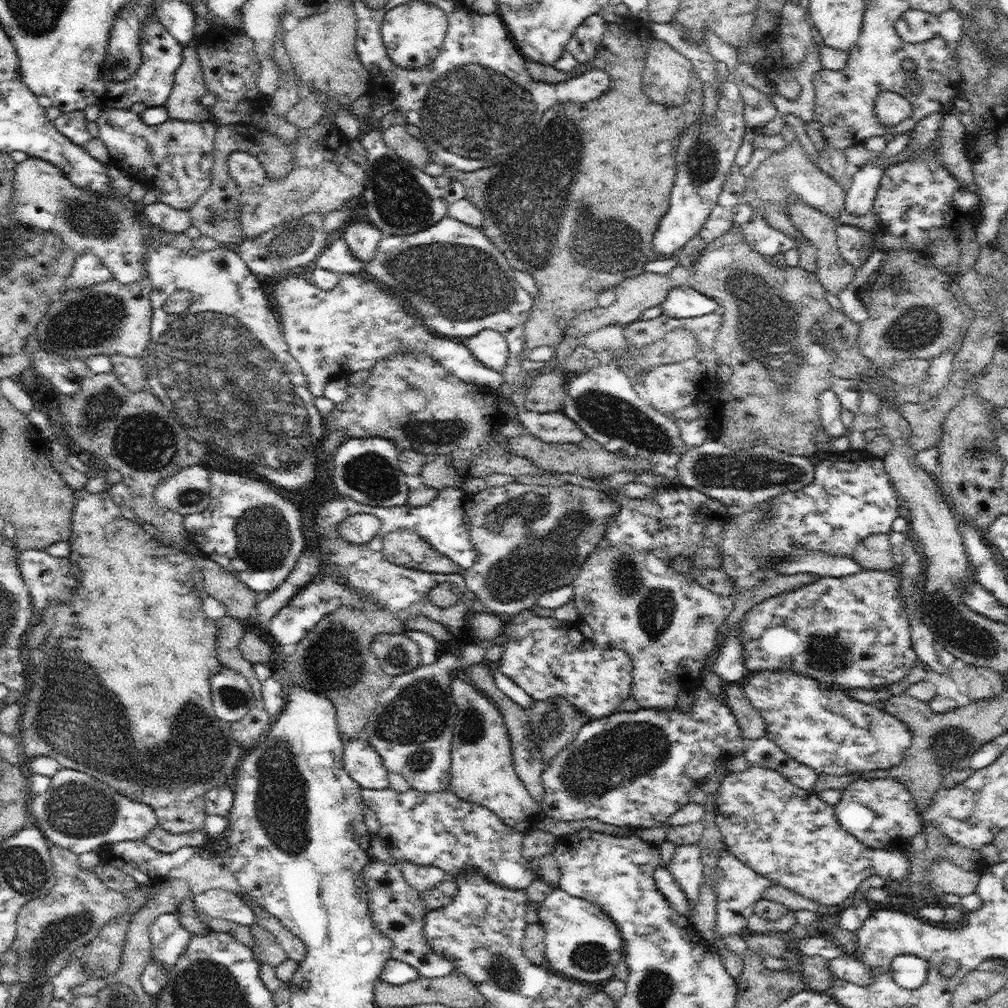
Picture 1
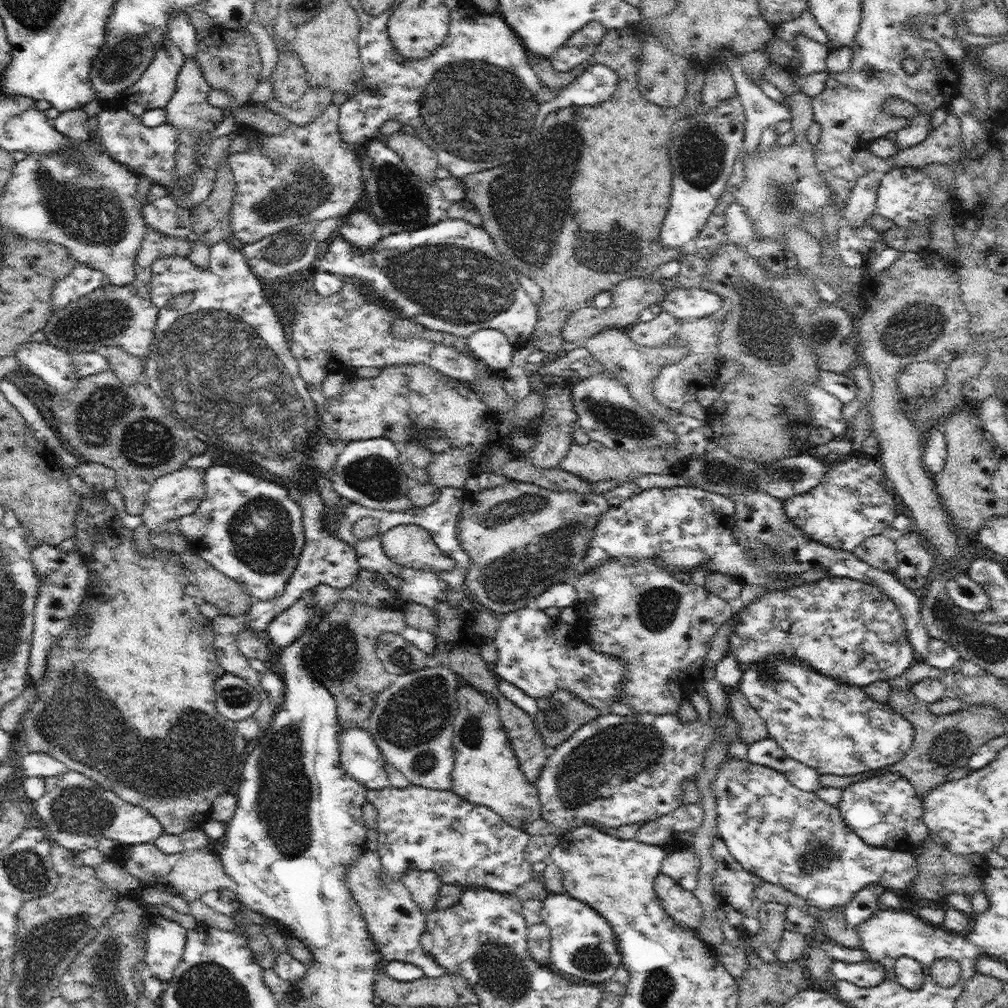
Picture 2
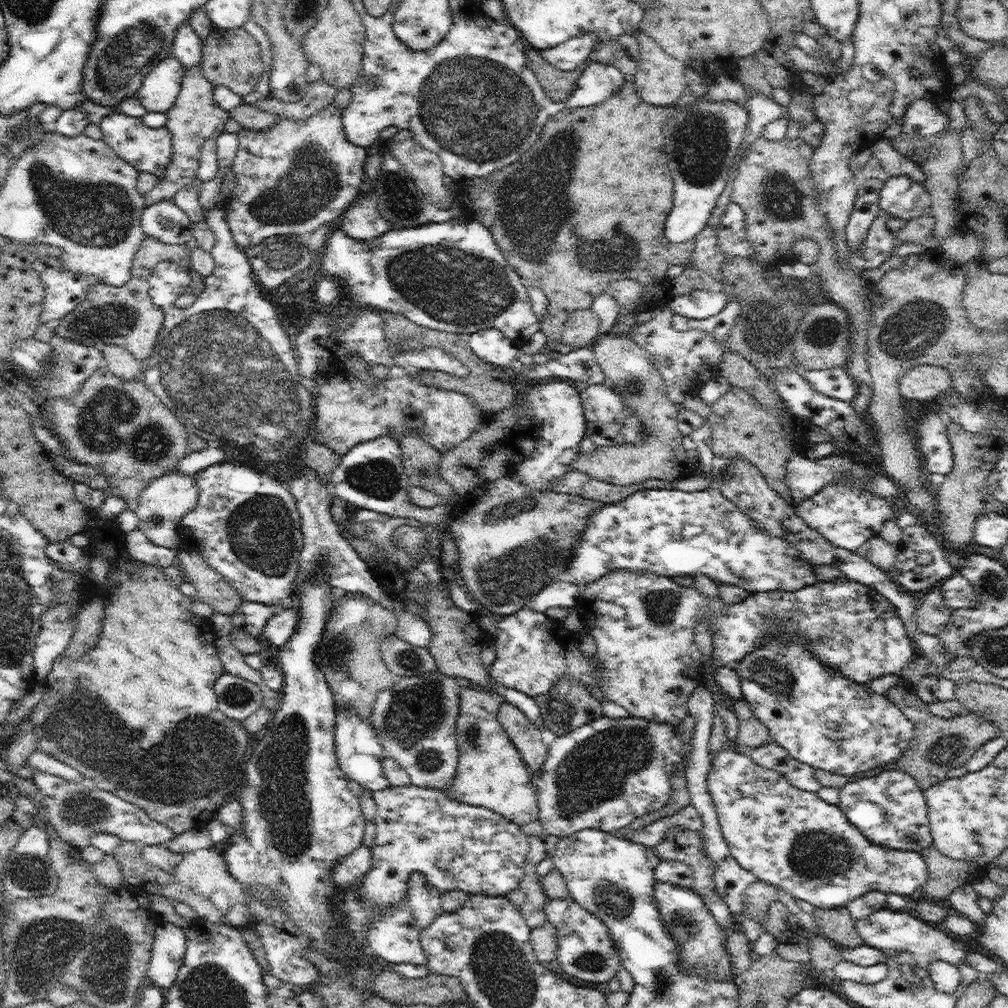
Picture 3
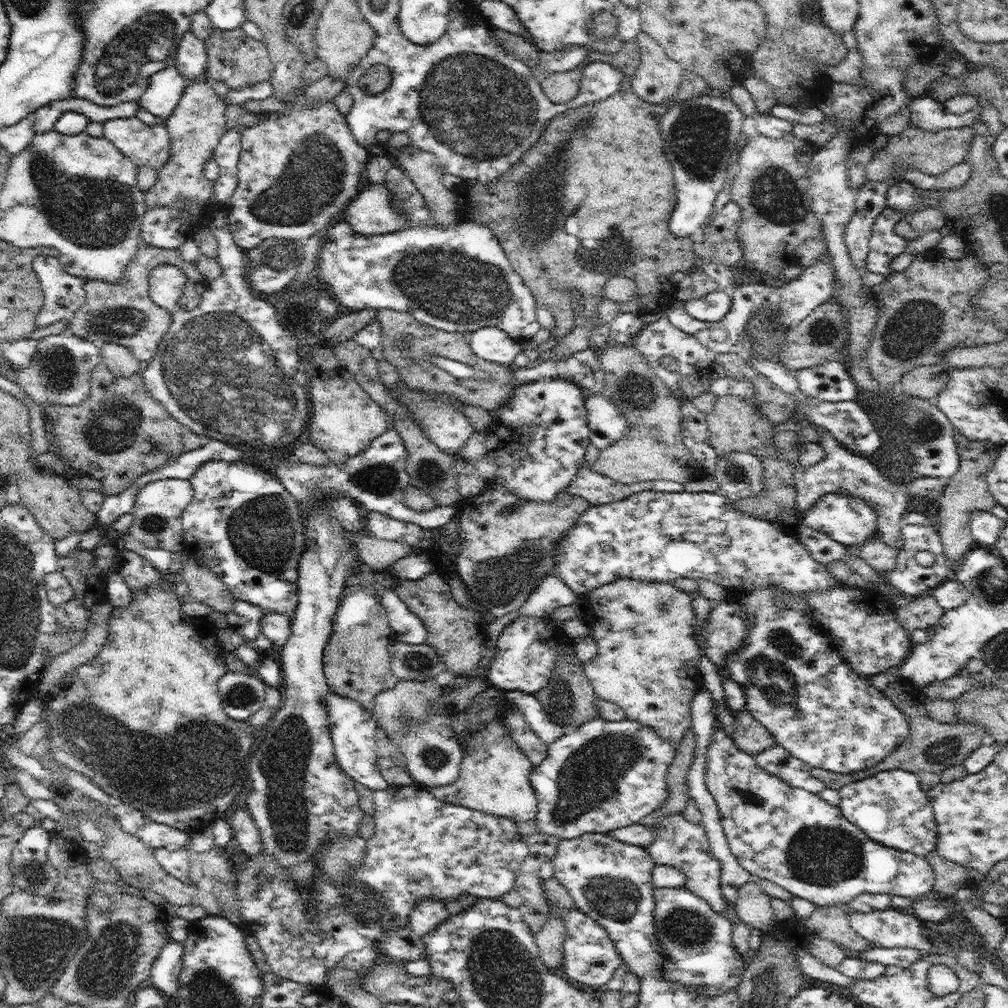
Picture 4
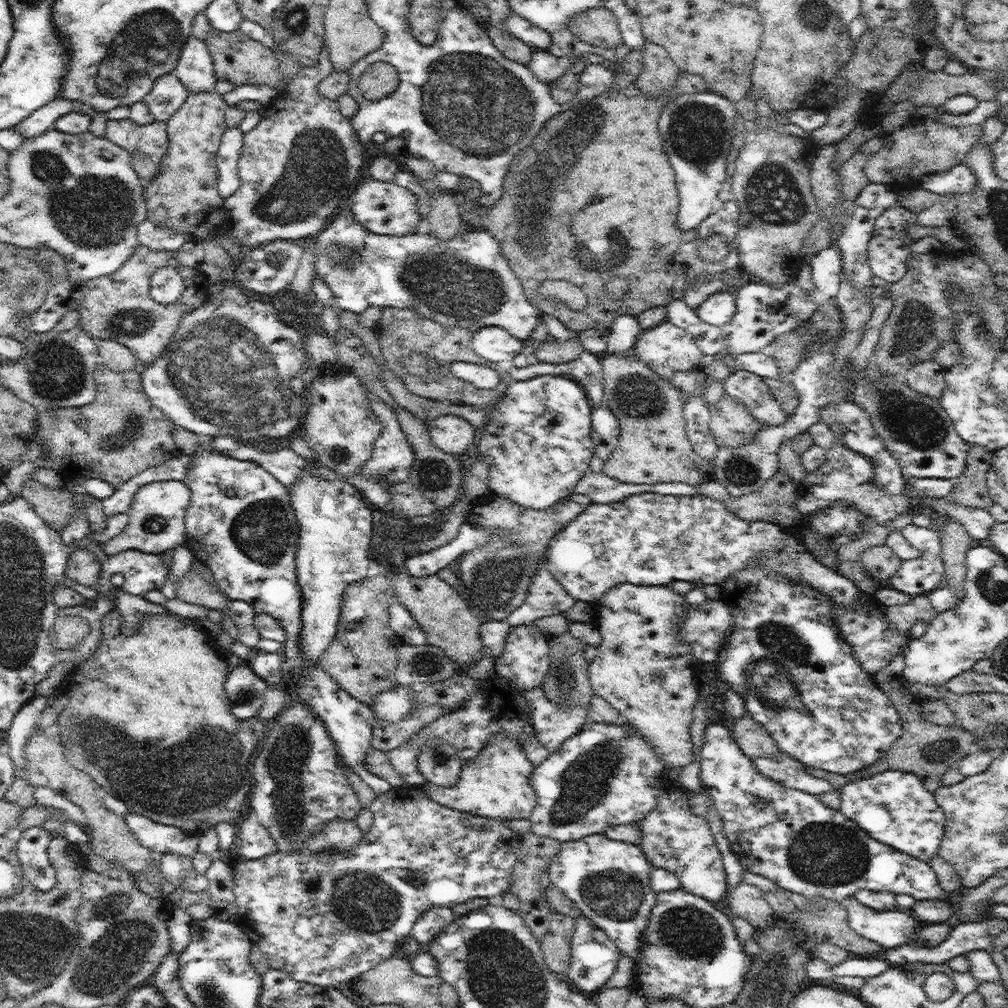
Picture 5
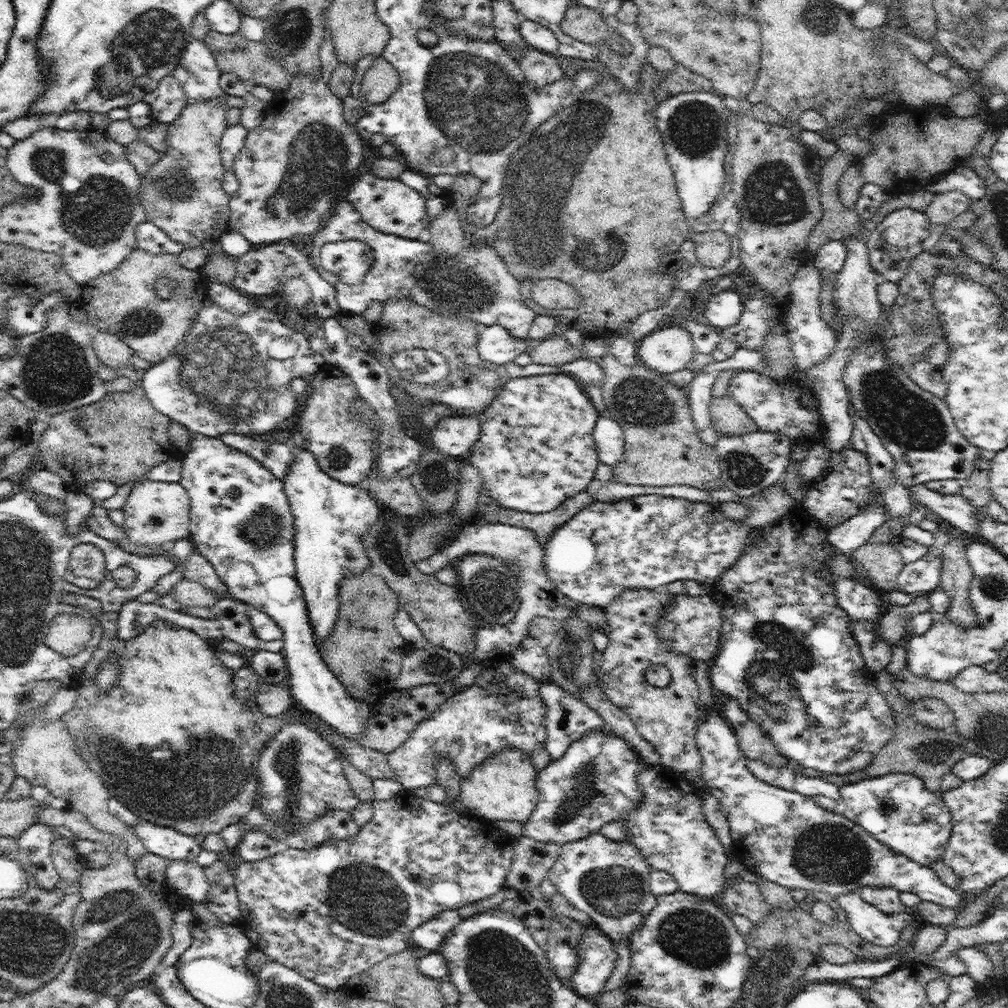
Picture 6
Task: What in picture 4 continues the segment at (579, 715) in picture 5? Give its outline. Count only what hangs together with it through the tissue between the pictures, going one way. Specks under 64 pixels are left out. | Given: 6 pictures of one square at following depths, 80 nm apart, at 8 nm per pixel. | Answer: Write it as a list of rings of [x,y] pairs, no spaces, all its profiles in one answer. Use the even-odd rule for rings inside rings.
[[[506,691],[506,700],[514,704],[516,709],[522,713],[524,720],[530,728],[549,746],[558,740],[569,730],[542,706],[535,693],[525,693],[522,691]]]

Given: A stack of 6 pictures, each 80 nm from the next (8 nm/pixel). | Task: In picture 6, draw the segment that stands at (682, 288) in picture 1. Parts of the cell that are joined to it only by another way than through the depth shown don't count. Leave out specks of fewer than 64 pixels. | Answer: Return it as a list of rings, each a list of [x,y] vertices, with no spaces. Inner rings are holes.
[[[733,290],[710,292],[703,304],[706,307],[704,316],[713,327],[720,329],[734,326],[744,310],[742,298]]]

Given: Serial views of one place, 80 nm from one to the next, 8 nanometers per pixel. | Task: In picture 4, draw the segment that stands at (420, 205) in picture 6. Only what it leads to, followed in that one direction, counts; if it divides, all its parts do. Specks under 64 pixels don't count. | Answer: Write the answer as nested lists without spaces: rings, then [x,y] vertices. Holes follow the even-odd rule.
[[[372,184],[358,193],[345,211],[345,219],[356,233],[386,234],[406,228],[409,220],[393,209],[393,196],[383,184]]]

